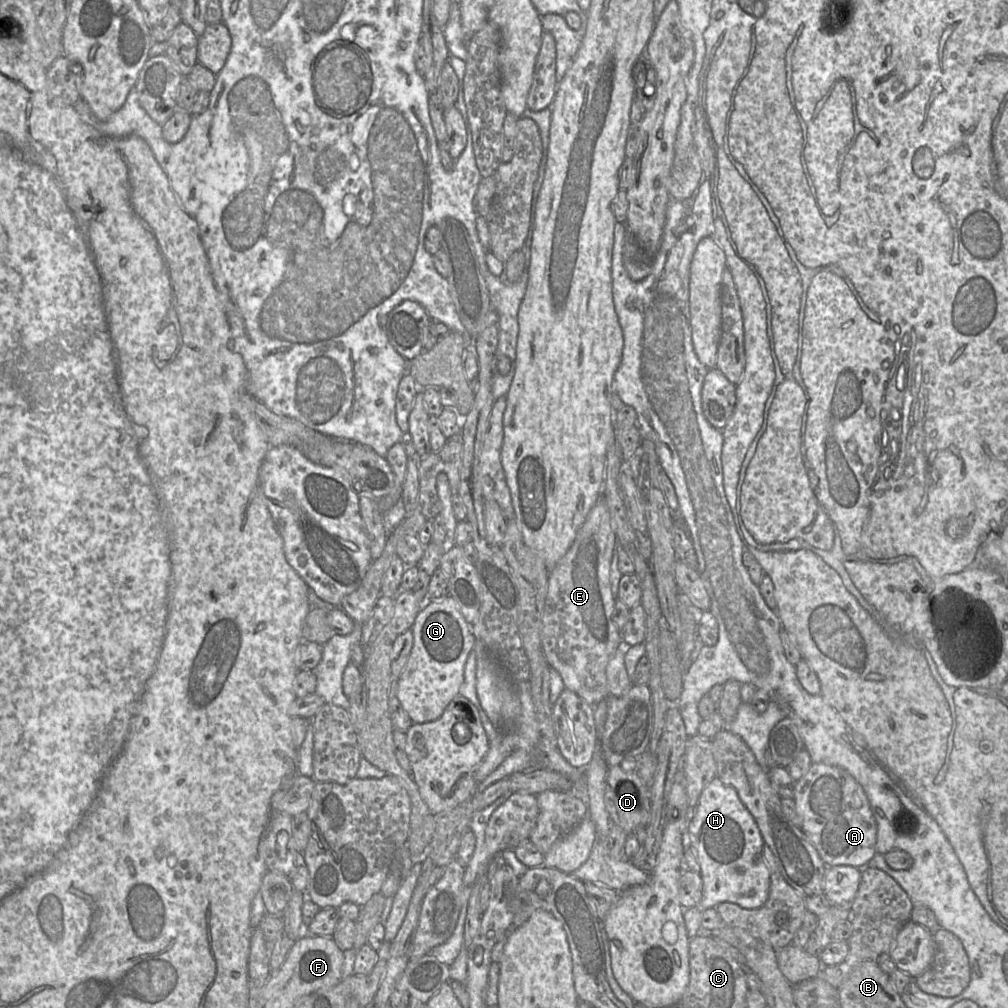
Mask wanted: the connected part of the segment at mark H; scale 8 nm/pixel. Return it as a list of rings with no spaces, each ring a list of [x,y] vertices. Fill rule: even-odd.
[[[717,776],[703,789],[686,832],[687,844],[694,849],[700,864],[703,882],[702,899],[698,905],[684,909],[683,918],[690,938],[702,935],[701,917],[704,910],[719,903],[731,902],[745,909],[763,906],[769,896],[770,872],[763,858],[765,842],[760,829],[737,791]]]

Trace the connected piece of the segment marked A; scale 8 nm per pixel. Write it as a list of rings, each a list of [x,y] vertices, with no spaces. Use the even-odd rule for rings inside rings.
[[[813,763],[809,771],[796,780],[793,800],[799,827],[827,866],[848,865],[860,869],[869,867],[867,866],[869,861],[877,853],[875,848],[877,824],[864,789],[848,771],[835,765]]]

